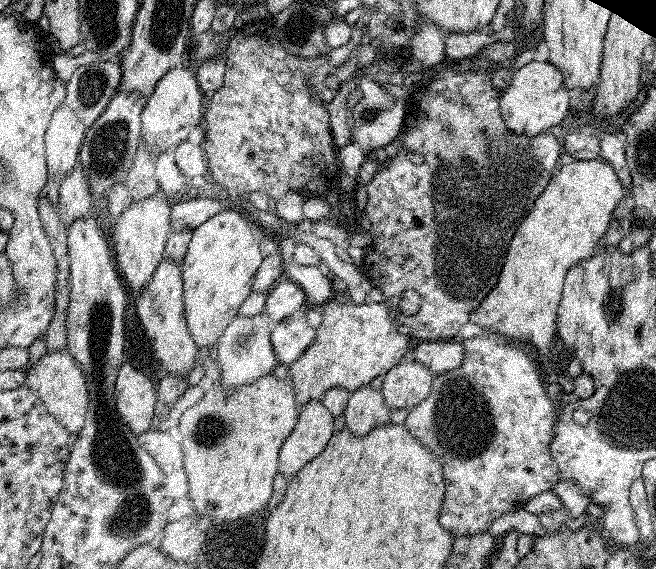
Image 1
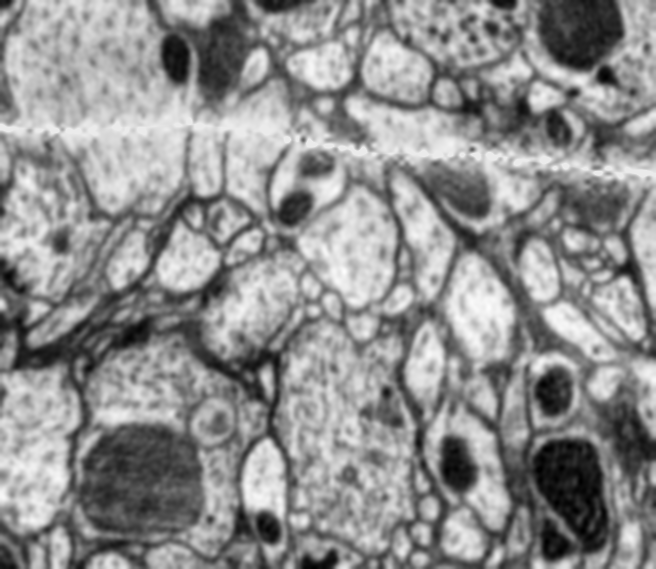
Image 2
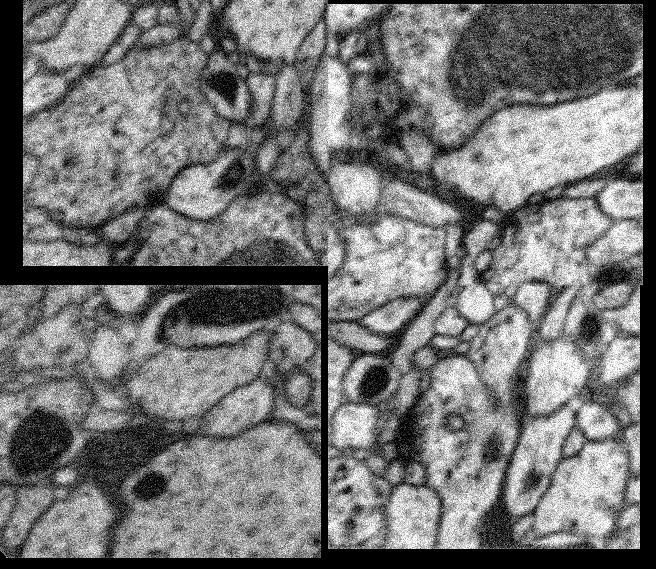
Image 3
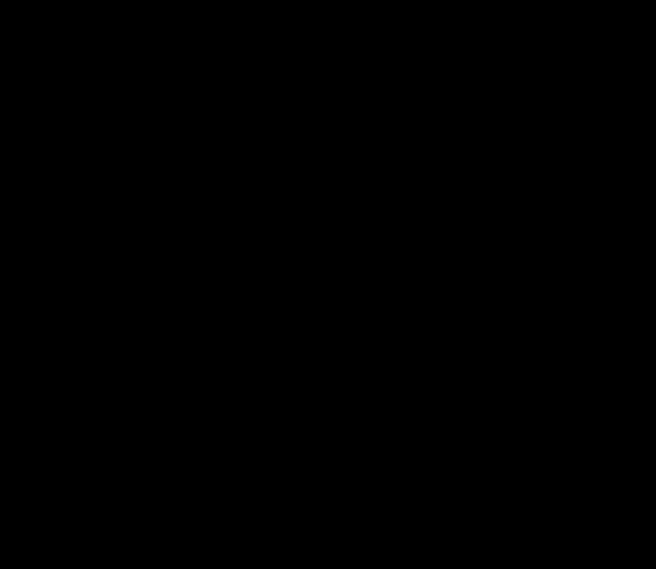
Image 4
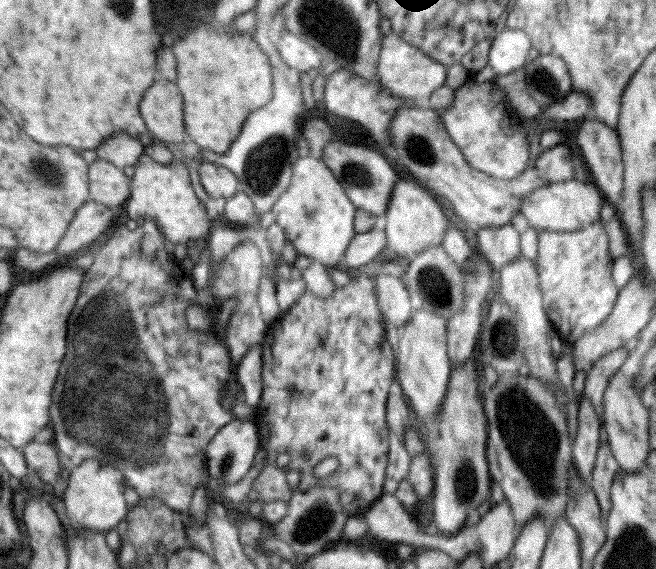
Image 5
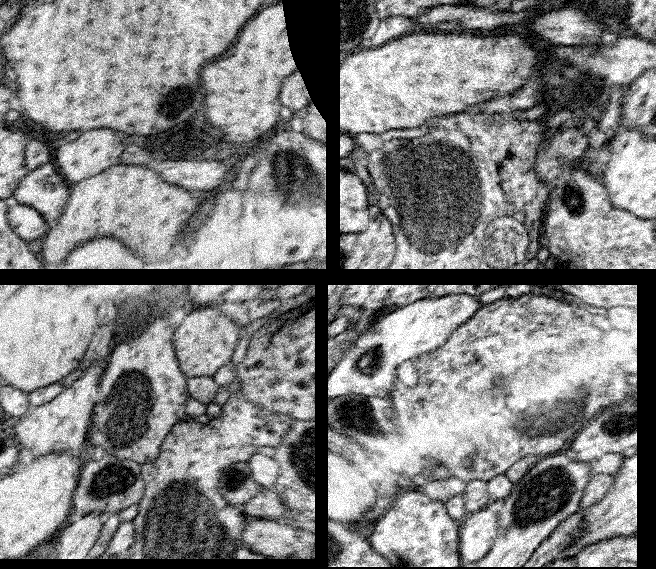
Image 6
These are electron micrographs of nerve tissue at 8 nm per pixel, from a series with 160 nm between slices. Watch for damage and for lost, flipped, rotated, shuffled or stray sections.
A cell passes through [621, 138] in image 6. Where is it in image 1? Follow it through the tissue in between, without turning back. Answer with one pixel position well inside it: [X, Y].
[353, 344]

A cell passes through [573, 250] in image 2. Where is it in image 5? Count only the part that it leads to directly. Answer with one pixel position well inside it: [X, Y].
[556, 164]

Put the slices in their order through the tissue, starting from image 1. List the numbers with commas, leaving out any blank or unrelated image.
1, 5, 3, 2, 6

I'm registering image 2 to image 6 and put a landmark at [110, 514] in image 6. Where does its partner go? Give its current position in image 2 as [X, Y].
[537, 255]

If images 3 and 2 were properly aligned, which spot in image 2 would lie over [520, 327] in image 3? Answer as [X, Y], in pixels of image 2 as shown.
[533, 275]

